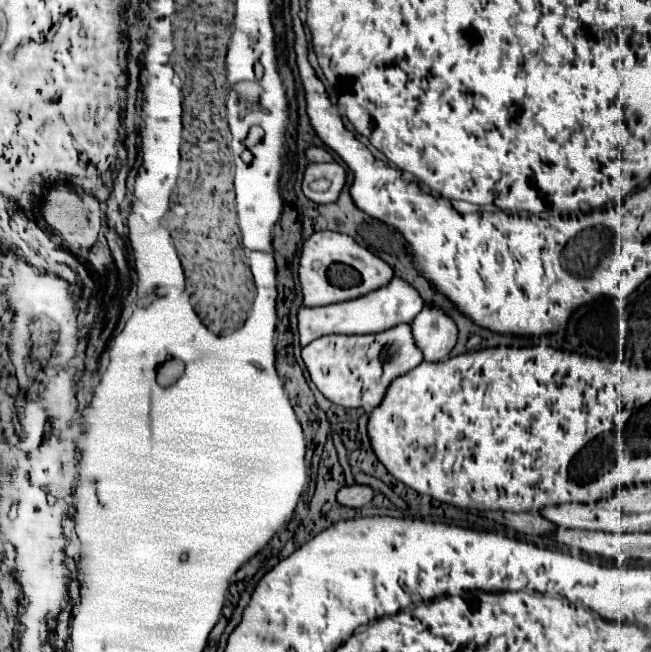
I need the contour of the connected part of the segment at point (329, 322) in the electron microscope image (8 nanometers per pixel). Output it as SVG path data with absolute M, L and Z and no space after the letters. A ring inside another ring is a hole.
M392 278L380 290L374 290L366 296L356 300L338 302L320 308L300 308L298 310L298 332L300 332L300 346L310 344L312 340L326 336L326 334L374 334L394 328L398 324L410 324L416 314L422 310L422 298L418 292L404 280Z

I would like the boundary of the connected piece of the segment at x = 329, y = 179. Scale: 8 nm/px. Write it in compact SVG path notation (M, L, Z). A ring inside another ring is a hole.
M336 162L308 164L304 170L302 192L308 200L326 204L338 198L344 186L344 168Z

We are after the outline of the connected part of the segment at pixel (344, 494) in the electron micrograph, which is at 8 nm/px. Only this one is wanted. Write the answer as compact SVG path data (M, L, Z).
M354 484L354 486L340 488L340 492L336 494L336 500L338 500L338 504L348 506L348 508L362 508L372 500L372 496L374 496L374 492L370 486Z

